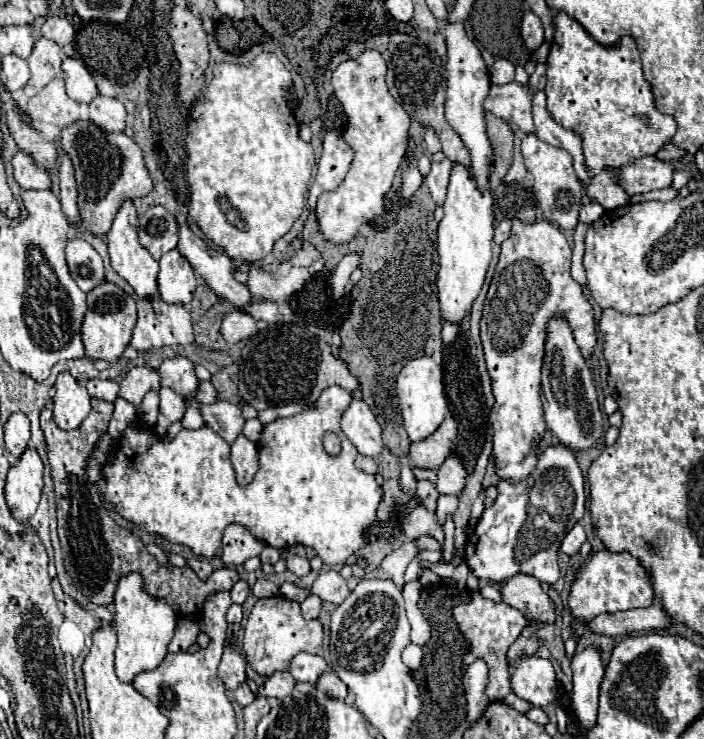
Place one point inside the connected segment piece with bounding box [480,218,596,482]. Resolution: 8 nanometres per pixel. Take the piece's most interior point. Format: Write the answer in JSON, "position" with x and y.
{"position":[532,282]}

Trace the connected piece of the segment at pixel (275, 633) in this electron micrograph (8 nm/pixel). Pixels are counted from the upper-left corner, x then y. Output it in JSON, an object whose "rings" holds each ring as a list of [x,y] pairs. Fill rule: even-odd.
{"rings":[[[282,596],[262,598],[254,604],[250,618],[244,628],[244,652],[248,664],[260,674],[270,676],[270,672],[288,670],[290,660],[298,652],[320,654],[322,652],[322,624],[318,620],[304,620],[300,614],[300,604],[286,600]]]}

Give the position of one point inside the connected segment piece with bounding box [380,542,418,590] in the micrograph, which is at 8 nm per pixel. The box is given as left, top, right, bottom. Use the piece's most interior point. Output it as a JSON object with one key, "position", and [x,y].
{"position":[394,564]}

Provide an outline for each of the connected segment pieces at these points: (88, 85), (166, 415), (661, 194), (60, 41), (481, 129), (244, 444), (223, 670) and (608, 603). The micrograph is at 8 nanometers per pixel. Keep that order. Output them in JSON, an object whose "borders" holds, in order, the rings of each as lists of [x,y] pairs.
{"borders":[[[[64,58],[62,62],[62,72],[66,76],[66,92],[72,100],[76,102],[90,102],[98,90],[96,84],[92,80],[92,74],[86,70],[86,66],[82,64],[82,60],[78,58]]],[[[160,388],[160,416],[158,416],[158,422],[156,422],[156,428],[154,432],[158,436],[164,436],[164,432],[174,424],[174,422],[180,422],[188,404],[186,400],[176,394],[174,390],[170,388]]],[[[676,188],[652,190],[652,192],[646,192],[646,194],[638,196],[638,200],[632,200],[632,202],[644,202],[644,200],[664,200],[664,202],[668,202],[668,200],[674,200],[674,198],[678,196],[678,192],[680,192],[680,190],[676,190]]],[[[50,16],[42,26],[42,36],[54,40],[58,46],[64,46],[74,40],[74,28],[64,16]]],[[[446,24],[446,46],[448,46],[448,60],[446,60],[446,122],[454,128],[454,132],[460,136],[464,146],[470,152],[472,160],[472,174],[478,184],[478,188],[484,192],[490,172],[492,172],[492,148],[486,136],[486,124],[484,124],[484,108],[482,102],[488,96],[490,90],[490,78],[488,68],[478,52],[478,48],[472,44],[472,40],[466,36],[462,24]]],[[[238,436],[232,444],[232,466],[236,470],[236,480],[240,486],[248,486],[258,472],[258,448],[254,442]]],[[[230,638],[228,644],[224,646],[224,654],[222,654],[222,662],[220,662],[220,676],[224,680],[224,686],[226,690],[236,690],[244,680],[246,680],[246,674],[244,674],[244,658],[236,652],[234,648],[234,640]]],[[[604,548],[592,552],[588,560],[578,568],[570,588],[568,608],[576,620],[590,624],[600,614],[614,614],[632,608],[648,608],[654,604],[654,598],[656,596],[654,596],[652,578],[648,570],[642,566],[642,562],[634,558],[630,552],[612,554],[610,550]]]]}

